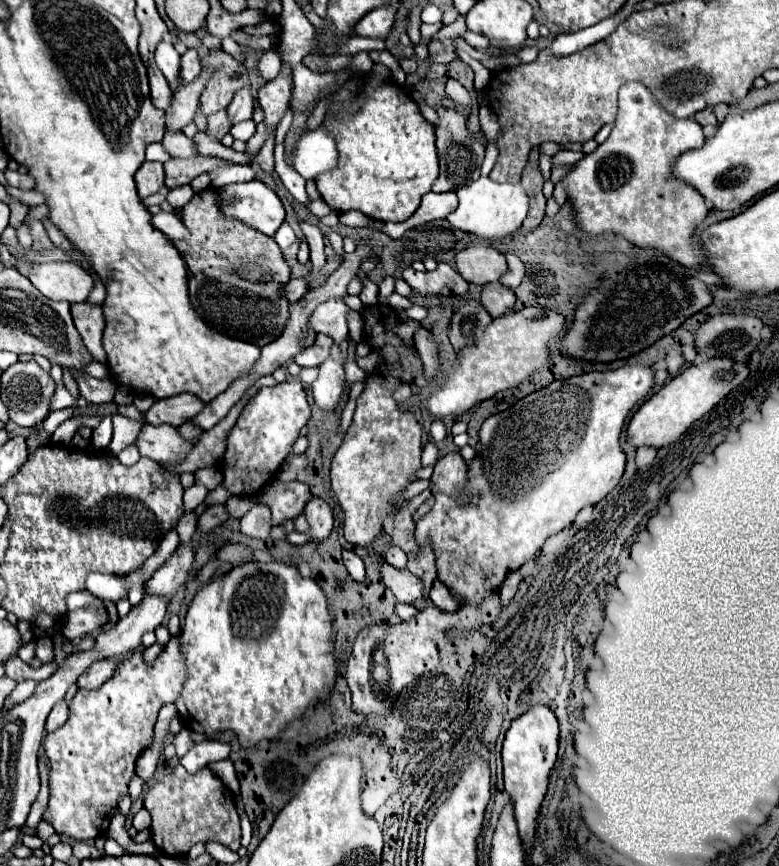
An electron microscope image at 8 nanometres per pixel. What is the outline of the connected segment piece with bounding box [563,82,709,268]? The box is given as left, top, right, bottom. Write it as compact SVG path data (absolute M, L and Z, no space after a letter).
M625 82L609 138L563 178L577 212L575 222L589 234L615 232L635 246L657 248L689 268L701 268L705 256L693 242L693 232L707 218L709 208L697 190L673 180L669 168L683 152L701 148L703 142L703 128L697 120L671 116L641 82Z

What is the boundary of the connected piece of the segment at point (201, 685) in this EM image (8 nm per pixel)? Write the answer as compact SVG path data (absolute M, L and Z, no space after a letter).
M247 562L243 566L235 566L231 572L227 572L225 576L209 582L207 586L203 586L193 602L189 604L187 610L187 618L185 618L185 626L181 630L181 654L185 658L185 668L187 668L187 680L183 684L181 696L175 702L179 716L183 720L183 726L195 732L201 732L205 736L211 736L215 732L223 732L223 730L233 730L239 738L241 748L253 748L259 740L267 738L267 740L275 740L279 736L279 732L295 718L299 718L305 708L315 700L315 698L327 698L329 690L335 682L335 658L333 658L333 640L331 640L331 618L327 612L327 602L325 602L325 594L319 588L319 584L313 578L303 578L299 574L299 570L293 564L285 564L285 562Z

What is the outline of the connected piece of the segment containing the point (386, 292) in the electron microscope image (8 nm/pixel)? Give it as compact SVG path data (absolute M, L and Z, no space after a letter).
M387 276L381 284L379 284L379 302L381 304L387 304L387 298L393 294L393 282L395 282L395 278L393 276Z

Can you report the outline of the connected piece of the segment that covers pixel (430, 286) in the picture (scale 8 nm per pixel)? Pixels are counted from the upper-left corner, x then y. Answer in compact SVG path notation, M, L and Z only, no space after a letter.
M439 264L433 272L417 272L407 268L403 280L421 294L441 294L441 296L465 296L469 284L449 266Z

